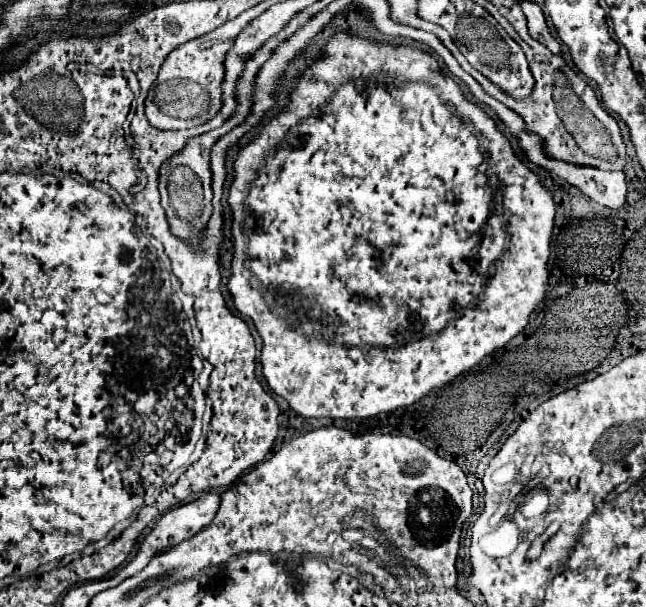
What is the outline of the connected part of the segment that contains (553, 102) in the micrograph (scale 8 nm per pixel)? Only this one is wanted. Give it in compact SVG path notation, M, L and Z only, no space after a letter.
M506 19L502 27L508 31L508 35L522 45L524 55L530 65L530 73L534 75L534 91L526 99L514 99L506 91L502 91L496 83L488 83L480 71L476 71L472 65L468 65L468 73L498 101L502 101L506 107L514 109L528 125L528 131L540 135L544 139L544 151L546 155L562 161L572 161L578 165L590 165L600 169L614 169L622 171L626 165L626 147L620 137L620 127L616 119L604 111L596 99L594 89L580 77L576 71L570 69L570 99L568 99L568 65L562 65L562 57L554 55L530 37L530 33L520 35Z

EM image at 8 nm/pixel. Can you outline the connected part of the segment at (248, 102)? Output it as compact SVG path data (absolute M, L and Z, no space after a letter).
M254 77L252 79L242 79L242 83L237 81L235 98L238 102L235 114L229 118L222 126L222 129L228 133L234 127L240 125L250 112L252 106L252 92L253 92Z

